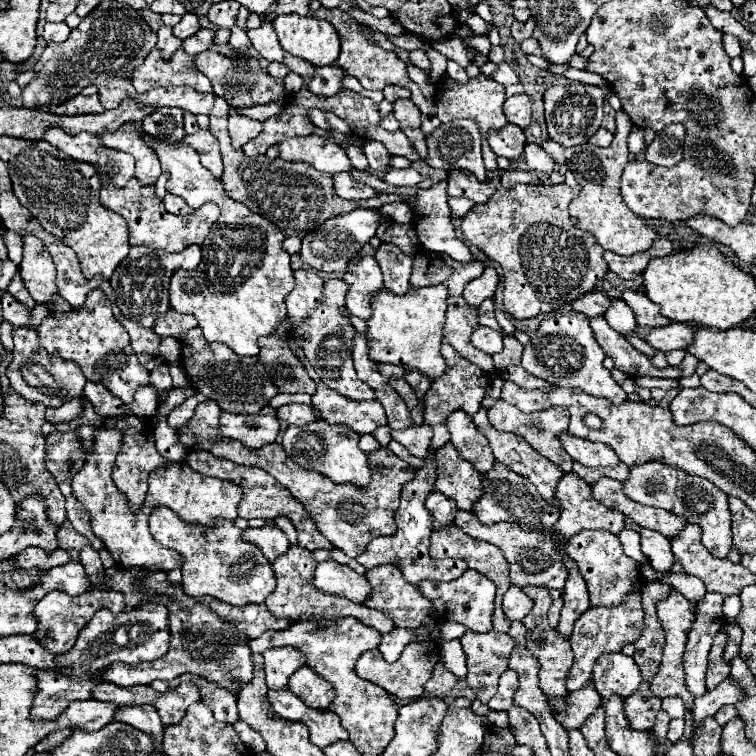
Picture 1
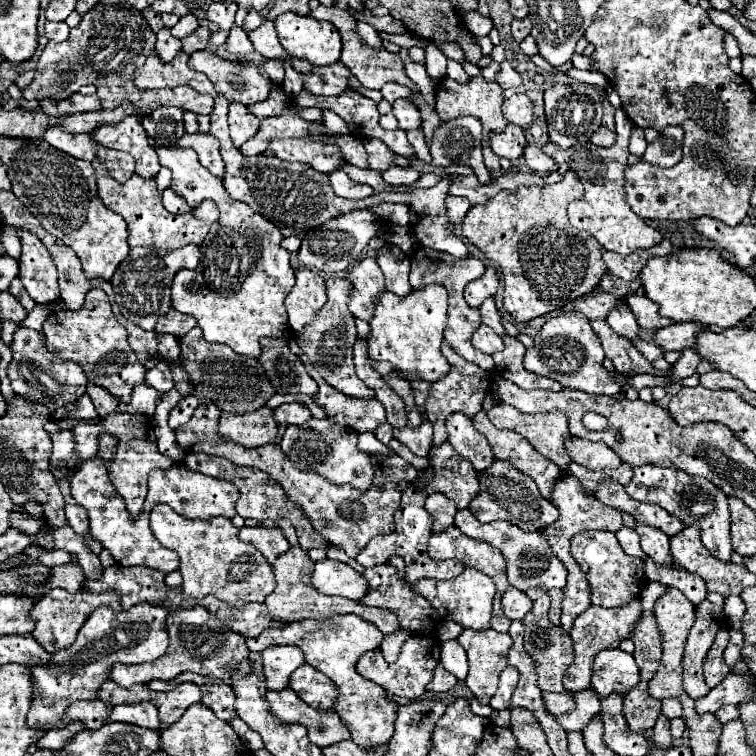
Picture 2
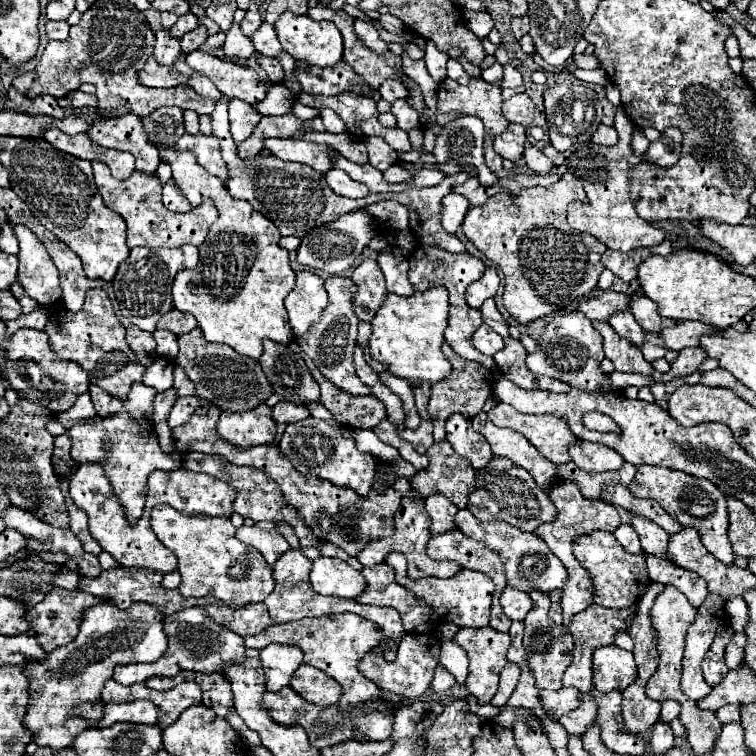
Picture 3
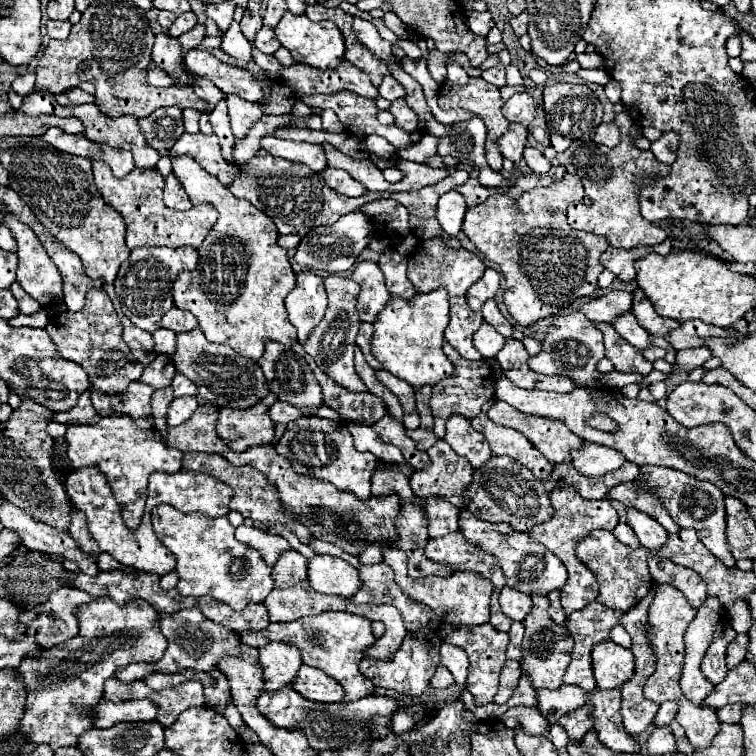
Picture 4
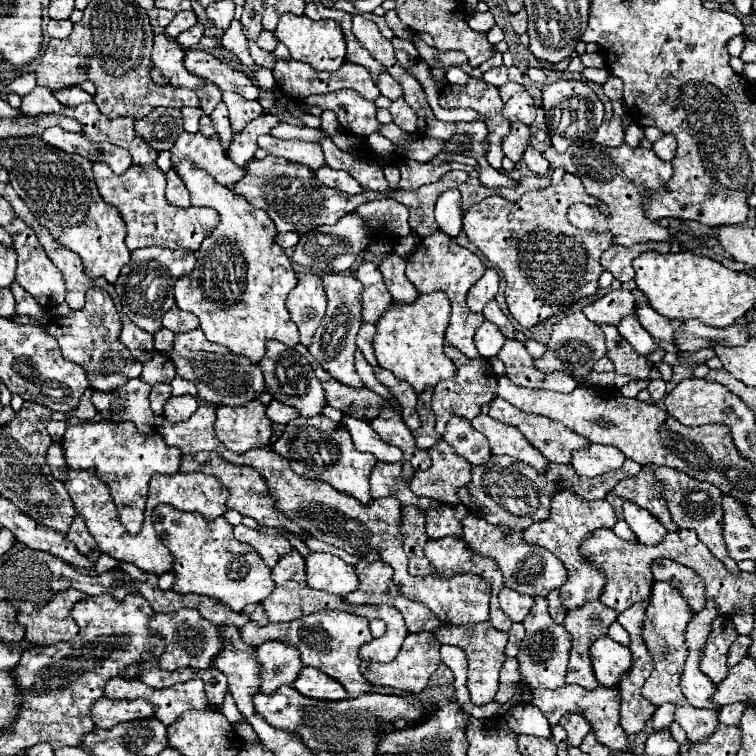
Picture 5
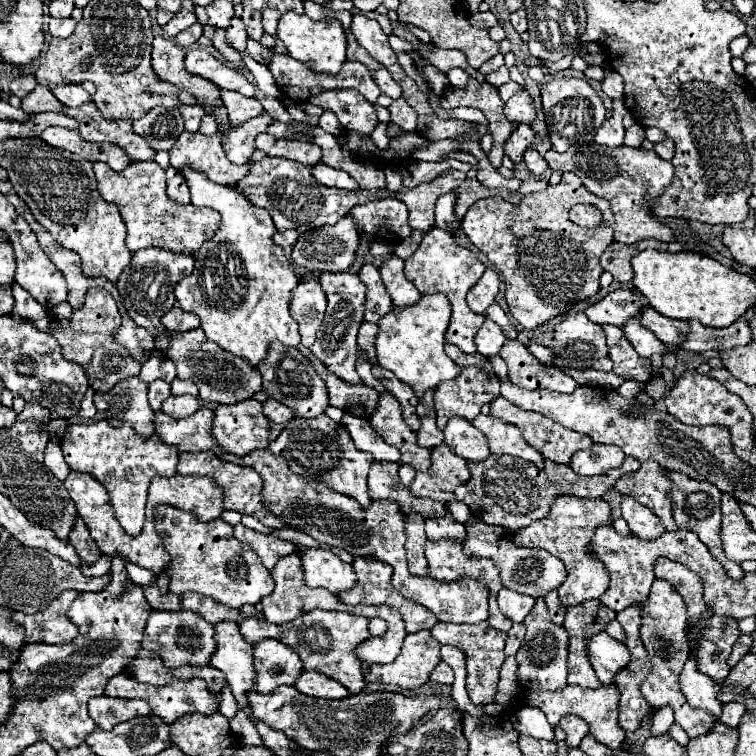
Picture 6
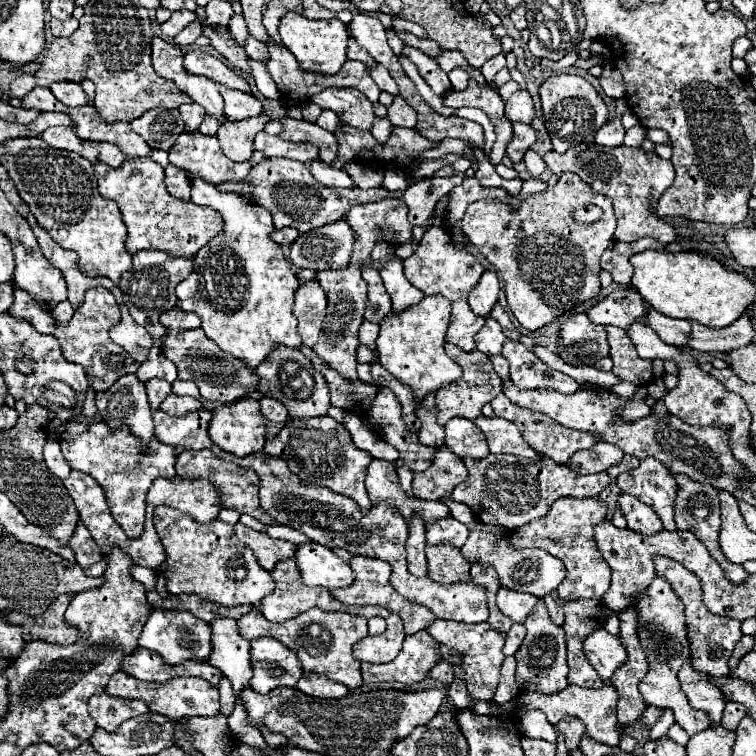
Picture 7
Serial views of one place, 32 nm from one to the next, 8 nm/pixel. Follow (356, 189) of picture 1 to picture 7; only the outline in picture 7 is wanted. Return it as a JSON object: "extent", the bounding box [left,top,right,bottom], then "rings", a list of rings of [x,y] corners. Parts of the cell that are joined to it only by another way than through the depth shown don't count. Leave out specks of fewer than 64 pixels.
{"extent":[308,162,352,188],"rings":[[[312,162],[308,166],[310,174],[316,178],[316,182],[324,184],[324,186],[340,186],[340,188],[352,188],[352,178],[344,172],[344,170],[338,170],[338,168],[332,168],[324,162]]]}

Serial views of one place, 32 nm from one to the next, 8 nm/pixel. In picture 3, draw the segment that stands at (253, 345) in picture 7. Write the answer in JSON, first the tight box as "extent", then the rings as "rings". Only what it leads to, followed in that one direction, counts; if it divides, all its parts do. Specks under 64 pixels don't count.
{"extent":[160,150,294,358],"rings":[[[160,150],[160,160],[170,164],[172,180],[184,192],[192,207],[210,198],[220,218],[212,224],[204,244],[200,246],[200,262],[194,270],[180,270],[172,284],[174,306],[190,312],[202,328],[208,342],[222,342],[238,354],[260,358],[262,340],[278,340],[290,344],[294,332],[288,324],[284,298],[294,288],[294,270],[288,262],[288,250],[280,248],[280,230],[244,200],[234,200],[220,178],[202,168],[192,152]]]}

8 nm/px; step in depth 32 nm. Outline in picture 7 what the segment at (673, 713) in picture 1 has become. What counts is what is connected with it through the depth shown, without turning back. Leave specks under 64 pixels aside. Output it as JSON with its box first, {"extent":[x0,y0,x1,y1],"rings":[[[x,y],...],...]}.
{"extent":[650,708,674,740],"rings":[[[664,708],[662,710],[662,716],[656,720],[656,724],[650,728],[650,740],[658,740],[662,738],[668,728],[674,724],[674,716],[672,716],[672,710],[670,708]]]}

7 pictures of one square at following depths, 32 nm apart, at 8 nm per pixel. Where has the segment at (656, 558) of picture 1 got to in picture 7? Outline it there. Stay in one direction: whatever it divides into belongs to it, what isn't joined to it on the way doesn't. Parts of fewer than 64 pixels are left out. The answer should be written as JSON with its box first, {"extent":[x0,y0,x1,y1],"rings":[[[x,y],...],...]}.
{"extent":[620,492,664,536],"rings":[[[622,492],[620,508],[622,508],[622,514],[624,514],[630,530],[640,532],[644,536],[652,536],[652,534],[664,530],[656,512],[650,506],[646,506],[644,502],[640,502],[638,498]]]}

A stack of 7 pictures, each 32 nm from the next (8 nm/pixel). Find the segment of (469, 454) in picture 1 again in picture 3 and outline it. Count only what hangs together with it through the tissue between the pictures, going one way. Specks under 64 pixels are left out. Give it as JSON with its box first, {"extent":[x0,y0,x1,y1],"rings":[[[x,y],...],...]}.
{"extent":[446,414,492,470],"rings":[[[452,414],[446,420],[446,432],[446,440],[452,444],[452,448],[460,456],[464,456],[476,470],[484,468],[492,460],[492,450],[488,448],[488,442],[472,428],[470,418],[462,414]]]}

